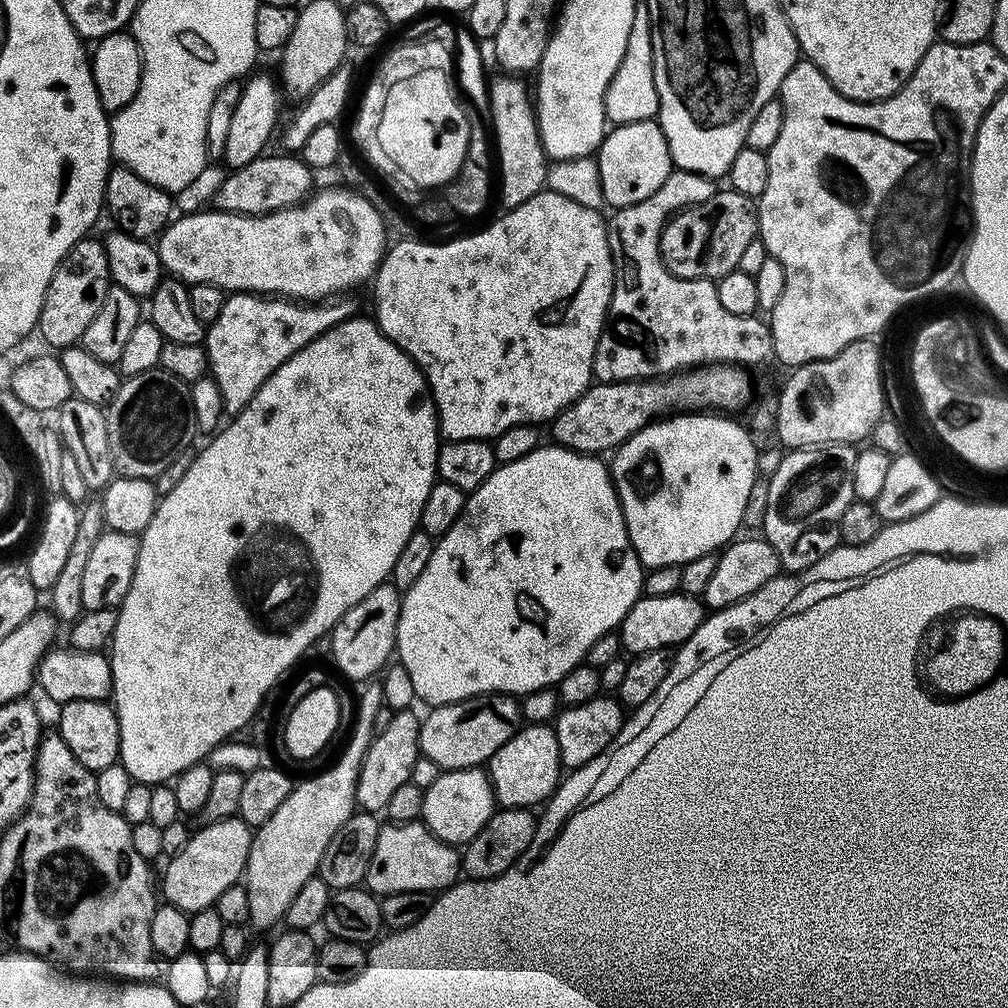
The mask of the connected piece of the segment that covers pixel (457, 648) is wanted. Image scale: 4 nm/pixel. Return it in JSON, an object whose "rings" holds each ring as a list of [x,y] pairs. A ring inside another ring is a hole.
{"rings":[[[541,446],[532,451],[531,459],[540,460],[540,468],[548,472],[552,468],[552,460],[560,460],[565,468],[564,476],[572,480],[572,584],[564,584],[564,580],[556,572],[548,572],[548,480],[544,476],[532,476],[528,466],[516,466],[511,469],[512,476],[493,474],[478,489],[479,495],[488,496],[472,533],[465,544],[460,544],[452,552],[452,557],[444,564],[444,573],[432,584],[432,589],[420,600],[420,609],[416,612],[416,644],[420,647],[420,668],[408,668],[408,679],[412,691],[417,697],[429,700],[429,705],[455,704],[458,700],[471,700],[473,696],[485,694],[527,694],[551,689],[559,684],[566,674],[581,667],[587,661],[591,647],[603,635],[615,633],[624,623],[629,612],[641,603],[646,579],[646,568],[640,565],[636,552],[632,549],[632,540],[628,537],[628,524],[624,521],[624,512],[620,509],[620,500],[616,497],[616,488],[612,485],[612,476],[596,454],[585,454],[563,446]]]}

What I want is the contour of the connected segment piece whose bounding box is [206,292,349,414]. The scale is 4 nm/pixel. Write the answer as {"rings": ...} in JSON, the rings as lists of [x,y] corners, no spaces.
{"rings":[[[237,292],[225,299],[222,314],[207,329],[206,351],[211,375],[220,387],[224,407],[229,413],[236,414],[244,409],[273,370],[349,315],[344,304],[324,307],[328,306],[250,292]]]}

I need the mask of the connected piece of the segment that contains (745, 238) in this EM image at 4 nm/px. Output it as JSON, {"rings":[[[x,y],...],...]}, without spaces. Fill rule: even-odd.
{"rings":[[[731,190],[717,191],[693,220],[684,224],[684,260],[680,260],[680,240],[671,234],[662,240],[667,266],[678,276],[695,276],[718,281],[739,269],[746,246],[758,236],[758,208],[753,197]]]}

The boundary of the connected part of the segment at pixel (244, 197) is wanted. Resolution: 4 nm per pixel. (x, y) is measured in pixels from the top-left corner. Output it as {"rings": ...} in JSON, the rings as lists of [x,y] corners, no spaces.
{"rings":[[[265,154],[260,156],[250,166],[231,171],[228,177],[220,184],[220,189],[216,192],[215,207],[221,212],[241,212],[243,216],[264,216],[268,212],[276,212],[280,208],[288,208],[292,204],[298,204],[305,200],[313,191],[312,184],[313,169],[304,163],[303,159],[296,154],[284,154],[288,156],[271,156]]]}

